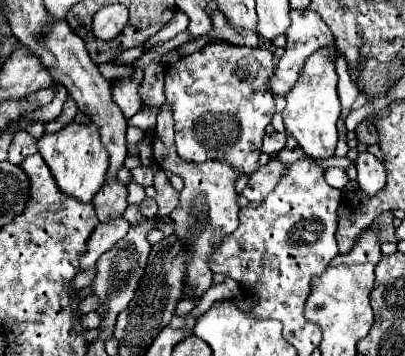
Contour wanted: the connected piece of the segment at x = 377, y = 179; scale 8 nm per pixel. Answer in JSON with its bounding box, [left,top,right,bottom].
[355,151,387,195]

